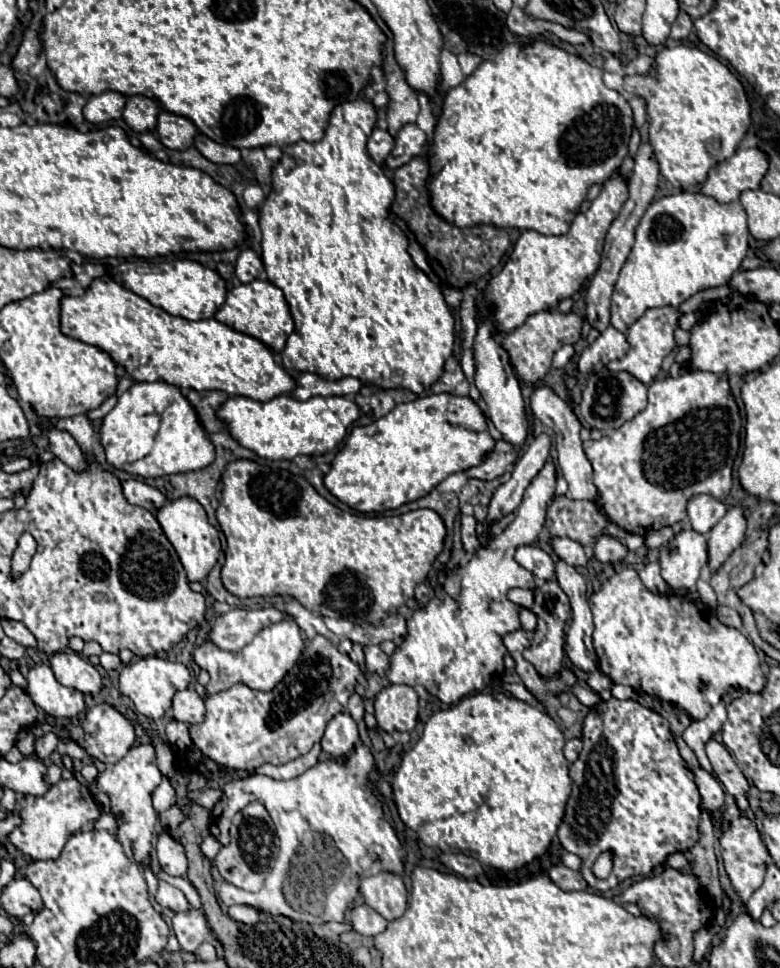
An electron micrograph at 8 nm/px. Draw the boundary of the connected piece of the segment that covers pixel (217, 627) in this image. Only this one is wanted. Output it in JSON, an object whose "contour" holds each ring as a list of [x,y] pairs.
{"contour":[[[235,608],[227,614],[213,620],[209,630],[209,640],[215,642],[221,650],[241,650],[261,628],[267,628],[279,620],[287,618],[277,608],[261,608],[261,610],[243,610]]]}

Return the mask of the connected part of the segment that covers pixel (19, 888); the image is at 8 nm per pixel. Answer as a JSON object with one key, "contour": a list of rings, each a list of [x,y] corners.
{"contour":[[[15,878],[1,894],[1,908],[9,916],[23,918],[29,912],[39,912],[43,908],[43,900],[39,890],[27,878]]]}

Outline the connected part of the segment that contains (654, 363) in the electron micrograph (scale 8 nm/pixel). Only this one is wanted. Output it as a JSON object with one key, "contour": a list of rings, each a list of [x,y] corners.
{"contour":[[[663,306],[663,308],[651,308],[647,310],[639,320],[635,320],[629,330],[627,330],[627,342],[629,342],[629,352],[619,358],[617,362],[609,362],[607,368],[613,372],[625,370],[629,374],[633,374],[635,378],[639,378],[645,386],[649,386],[655,376],[661,372],[661,362],[663,358],[675,348],[675,338],[673,332],[677,328],[677,320],[679,320],[679,312],[673,306]]]}

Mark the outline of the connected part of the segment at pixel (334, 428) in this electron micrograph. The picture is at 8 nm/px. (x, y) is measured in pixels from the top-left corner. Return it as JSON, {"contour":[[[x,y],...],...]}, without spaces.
{"contour":[[[281,394],[267,402],[233,396],[217,410],[217,418],[225,424],[229,434],[247,450],[265,460],[293,460],[299,454],[319,456],[333,450],[345,436],[347,428],[361,416],[355,402],[343,396],[315,396],[301,402],[289,394]]]}

